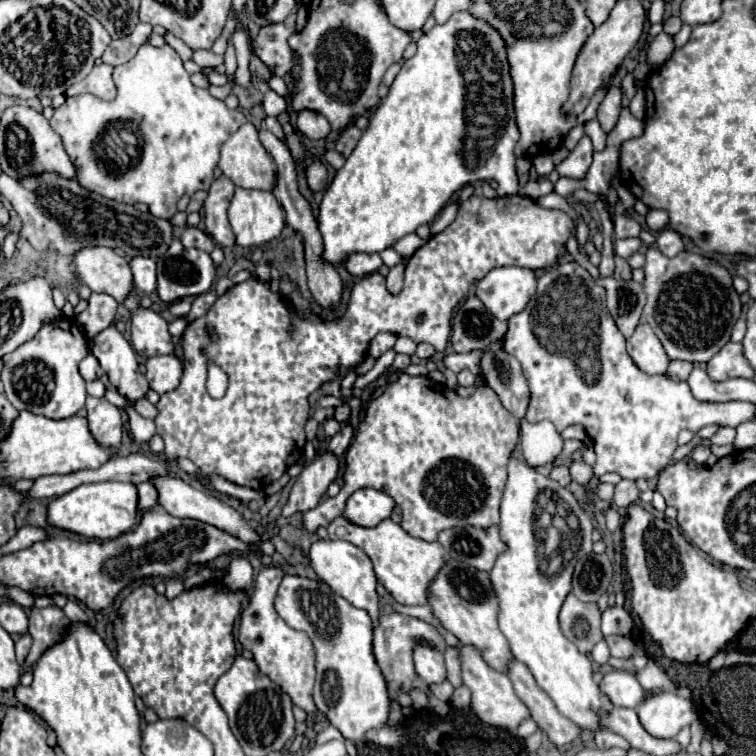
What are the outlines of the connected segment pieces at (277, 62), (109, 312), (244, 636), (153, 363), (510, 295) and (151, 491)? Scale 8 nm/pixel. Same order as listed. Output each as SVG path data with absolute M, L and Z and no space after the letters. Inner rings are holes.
M302 1L297 2L288 20L264 26L256 36L256 54L272 70L274 76L286 76L292 70L292 52L288 46L288 38L290 34L294 34L294 20L303 5Z
M92 294L88 302L90 306L80 316L76 316L76 324L80 326L84 336L90 340L114 322L118 304L112 296L100 296L100 294Z
M266 566L256 578L254 590L250 594L250 602L242 610L240 628L238 628L238 642L242 644L242 648L246 648L254 654L254 662L258 664L258 668L272 682L276 682L292 698L294 704L308 706L308 704L312 704L312 688L308 688L308 684L312 684L314 676L316 676L314 646L308 640L306 632L290 628L274 610L272 568L276 568L276 566Z
M152 356L146 360L146 380L158 394L166 394L180 384L184 372L182 362L176 356Z
M518 266L494 268L476 284L476 296L498 320L508 320L522 312L534 292L534 272Z
M142 482L138 484L138 508L140 510L150 510L158 502L158 490L154 488L152 482Z

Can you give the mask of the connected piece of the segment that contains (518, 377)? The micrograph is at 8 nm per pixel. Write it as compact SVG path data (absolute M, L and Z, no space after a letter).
M504 350L484 352L480 360L480 370L484 384L498 394L504 408L516 418L524 418L530 392L520 362Z

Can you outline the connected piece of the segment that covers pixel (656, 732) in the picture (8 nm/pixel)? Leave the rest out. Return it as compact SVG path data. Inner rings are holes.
M658 692L638 706L638 718L650 736L676 738L684 726L690 726L698 718L698 712L690 700L678 694Z

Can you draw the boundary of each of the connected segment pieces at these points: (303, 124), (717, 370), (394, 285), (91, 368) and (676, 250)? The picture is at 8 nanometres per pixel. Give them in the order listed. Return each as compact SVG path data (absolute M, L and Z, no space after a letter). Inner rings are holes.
M304 110L298 114L298 120L296 120L296 128L308 136L310 140L320 140L320 138L326 138L326 134L330 132L330 126L328 122L316 114L316 112L310 112L310 110Z
M728 342L708 364L706 372L714 382L738 378L738 376L754 376L750 362L744 358L744 348L740 342Z
M404 262L398 264L398 266L394 266L394 268L390 268L386 276L386 288L390 290L392 294L396 294L396 292L400 292L400 288L402 288L402 280L404 280Z
M88 354L88 356L80 362L80 374L82 374L84 380L96 380L96 378L102 378L104 372L102 372L98 360L96 360L92 354Z
M668 228L668 230L662 230L662 232L658 234L656 244L658 244L660 252L662 252L664 256L668 256L668 258L672 258L672 256L676 256L676 254L680 254L680 252L684 250L684 244L682 244L680 234L674 232L674 230L670 230L670 228Z

